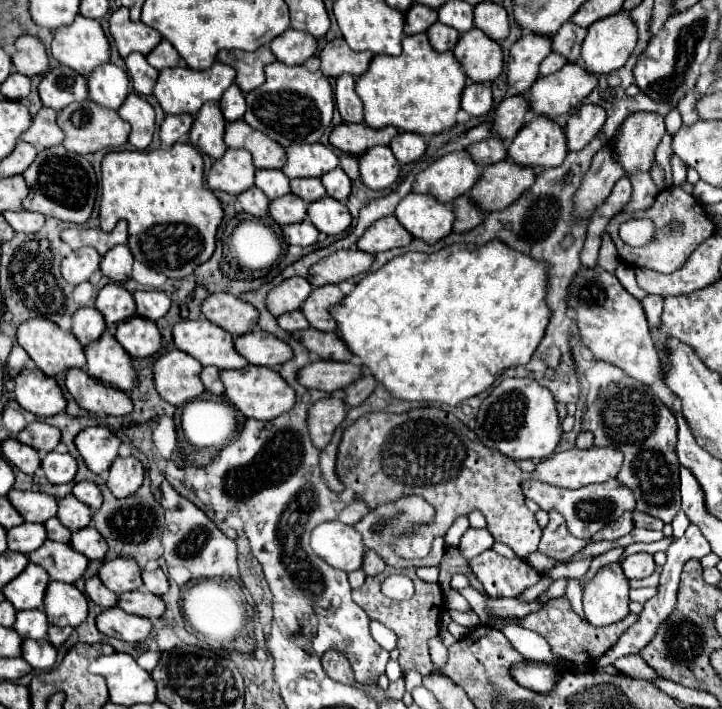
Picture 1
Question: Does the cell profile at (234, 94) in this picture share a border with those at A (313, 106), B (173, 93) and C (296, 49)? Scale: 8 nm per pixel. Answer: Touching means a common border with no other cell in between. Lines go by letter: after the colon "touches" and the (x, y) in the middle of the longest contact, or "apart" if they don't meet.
A: touches (246, 105)
B: touches (225, 91)
C: apart

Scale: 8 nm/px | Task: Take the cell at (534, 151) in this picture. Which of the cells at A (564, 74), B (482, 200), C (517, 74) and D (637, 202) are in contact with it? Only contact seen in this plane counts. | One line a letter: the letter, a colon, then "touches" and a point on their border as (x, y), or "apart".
A: touches (544, 115)
B: touches (521, 164)
C: apart
D: apart

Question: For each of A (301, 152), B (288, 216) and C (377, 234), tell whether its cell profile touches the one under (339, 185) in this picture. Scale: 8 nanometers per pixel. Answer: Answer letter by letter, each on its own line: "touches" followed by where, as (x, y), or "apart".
A: touches (329, 170)
B: apart
C: apart

